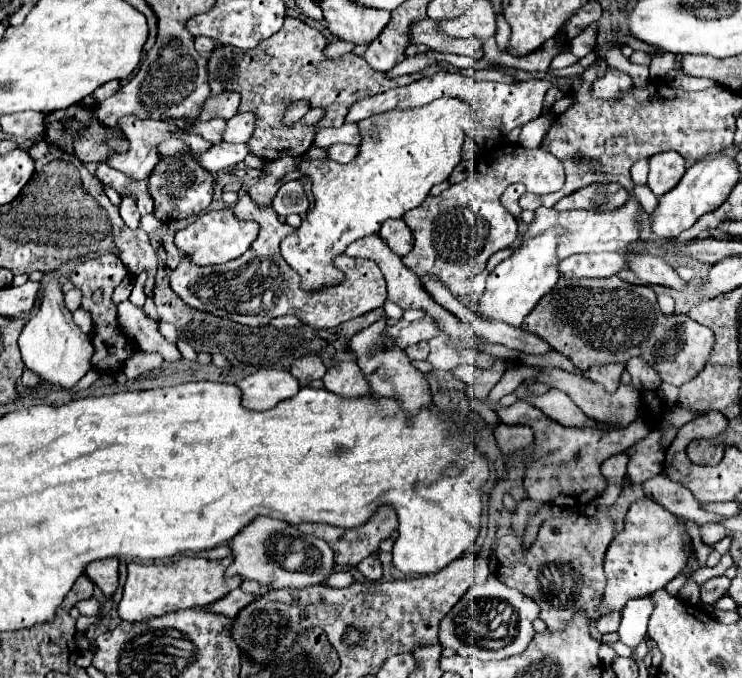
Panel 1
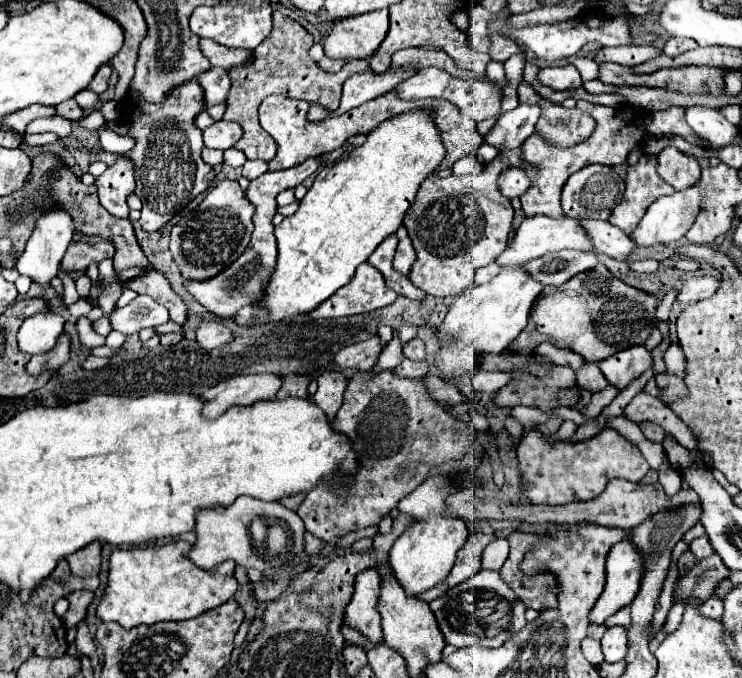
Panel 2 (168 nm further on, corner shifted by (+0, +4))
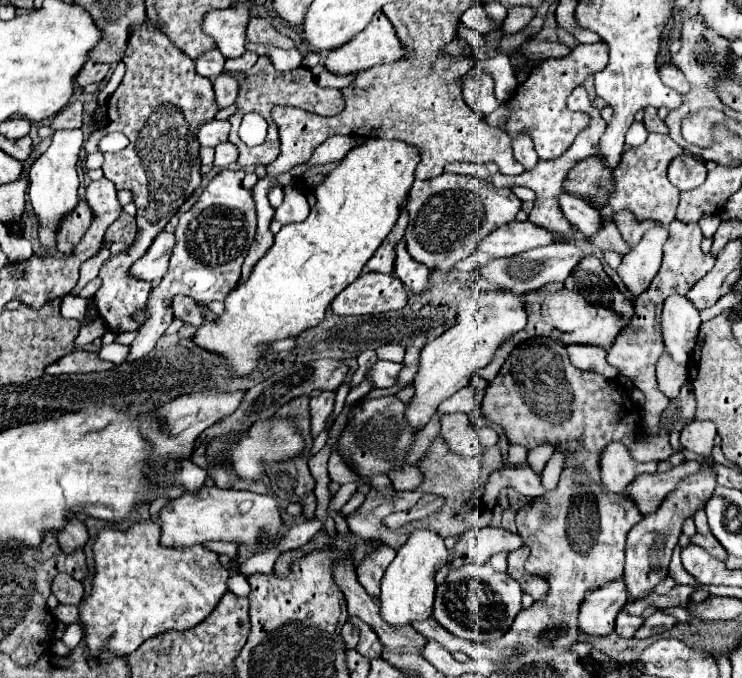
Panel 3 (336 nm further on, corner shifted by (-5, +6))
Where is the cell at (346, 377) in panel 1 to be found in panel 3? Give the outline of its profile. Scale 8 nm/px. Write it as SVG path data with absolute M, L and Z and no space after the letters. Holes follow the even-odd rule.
M322 390L316 398L310 400L310 414L312 414L312 438L316 438L324 428L326 428L326 420L334 410L334 398L336 398L336 390Z

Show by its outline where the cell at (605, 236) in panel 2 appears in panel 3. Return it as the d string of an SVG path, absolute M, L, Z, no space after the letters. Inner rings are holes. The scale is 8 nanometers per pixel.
M564 192L564 196L560 196L560 206L564 216L576 226L580 228L580 232L588 238L592 238L594 234L598 234L604 226L604 218L600 214L600 210L592 208L586 200L580 200L576 196L568 196Z

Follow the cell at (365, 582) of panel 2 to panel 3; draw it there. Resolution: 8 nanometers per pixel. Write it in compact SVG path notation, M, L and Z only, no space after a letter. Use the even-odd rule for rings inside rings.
M350 616L348 618L356 628L358 628L358 632L360 632L360 642L358 642L358 646L356 646L356 650L362 654L362 656L366 656L366 658L376 658L376 656L380 656L382 654L382 642L380 642L380 638L376 636L376 632L362 620L362 618L358 618L358 616Z

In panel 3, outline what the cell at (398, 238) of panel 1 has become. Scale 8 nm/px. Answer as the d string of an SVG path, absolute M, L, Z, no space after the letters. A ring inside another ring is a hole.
M398 242L396 244L396 262L394 262L394 274L396 278L400 278L400 282L412 290L412 292L422 292L424 286L428 286L428 270L424 268L424 264L416 262L408 250L406 250L406 242Z

